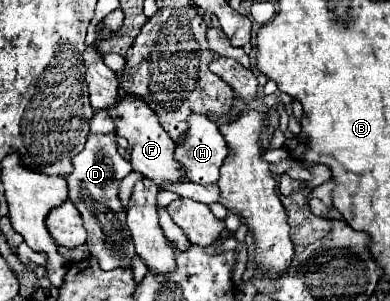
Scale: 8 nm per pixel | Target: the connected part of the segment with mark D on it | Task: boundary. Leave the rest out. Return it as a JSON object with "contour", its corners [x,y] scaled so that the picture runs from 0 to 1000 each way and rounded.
{"contour":[[[228,449],[218,495],[187,522],[192,568],[172,588],[177,608],[177,668],[203,694],[213,721],[213,754],[223,767],[223,821],[228,847],[254,867],[264,900],[285,900],[300,887],[336,887],[346,854],[346,821],[331,781],[331,754],[321,741],[321,701],[300,654],[305,608],[315,588],[336,575],[336,542],[300,508],[295,449]]]}

